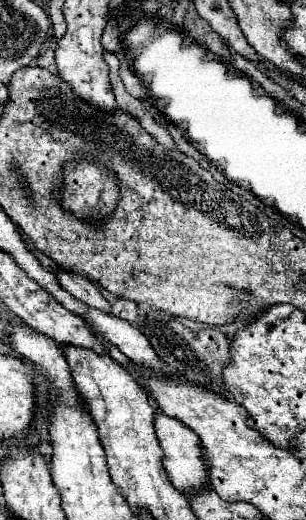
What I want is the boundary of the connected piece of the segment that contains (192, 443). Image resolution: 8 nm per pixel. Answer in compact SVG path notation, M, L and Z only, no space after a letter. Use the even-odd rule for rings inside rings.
M163 413L155 415L155 433L163 449L163 467L171 483L179 491L191 491L195 487L207 485L207 471L203 471L203 459L199 459L199 437L191 429L187 429L185 423Z

